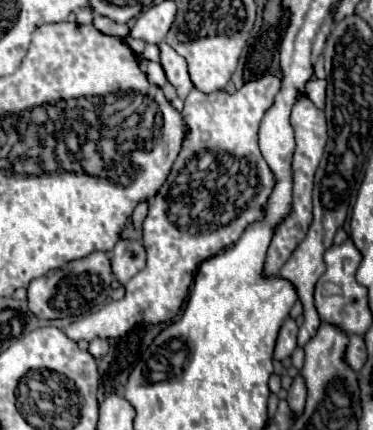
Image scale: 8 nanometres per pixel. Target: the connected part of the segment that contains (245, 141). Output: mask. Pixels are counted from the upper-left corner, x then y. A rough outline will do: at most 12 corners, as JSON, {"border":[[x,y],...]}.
{"border":[[279,77],[187,95],[143,223],[147,265],[69,339],[173,319],[197,267],[263,217]]}

